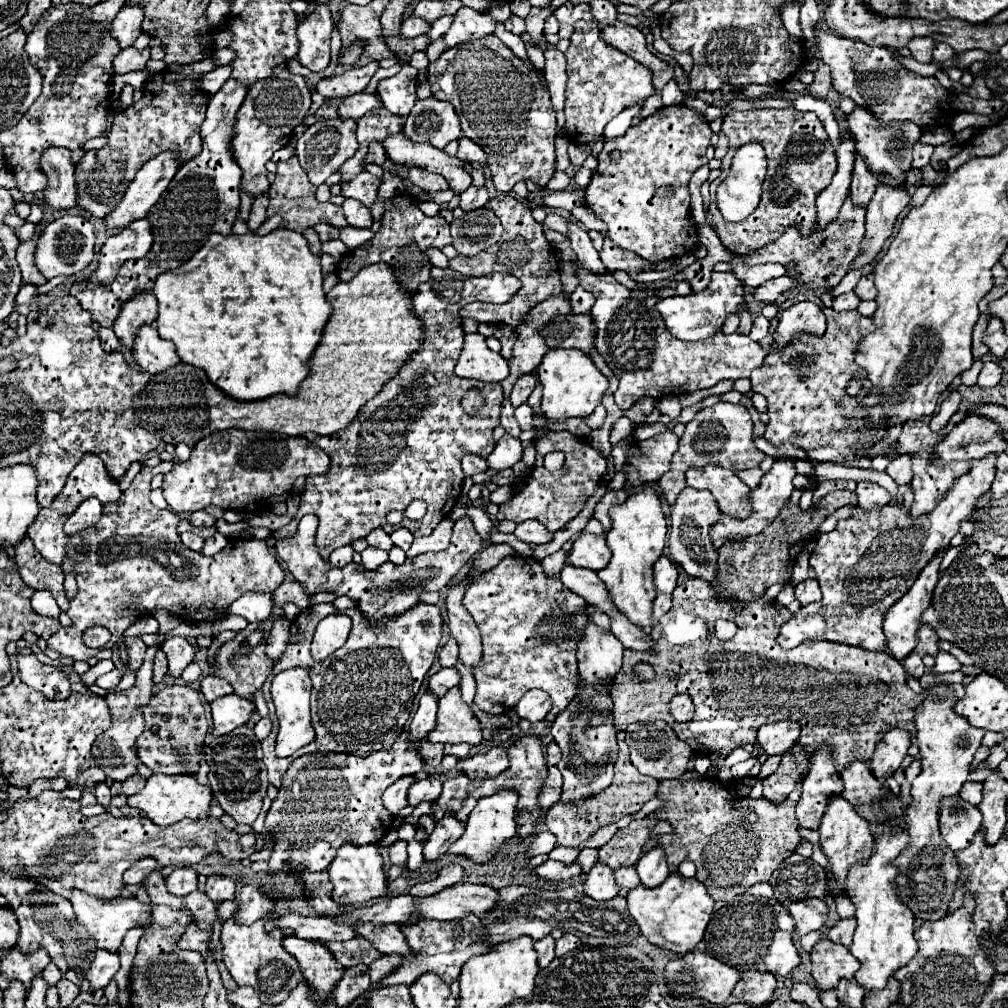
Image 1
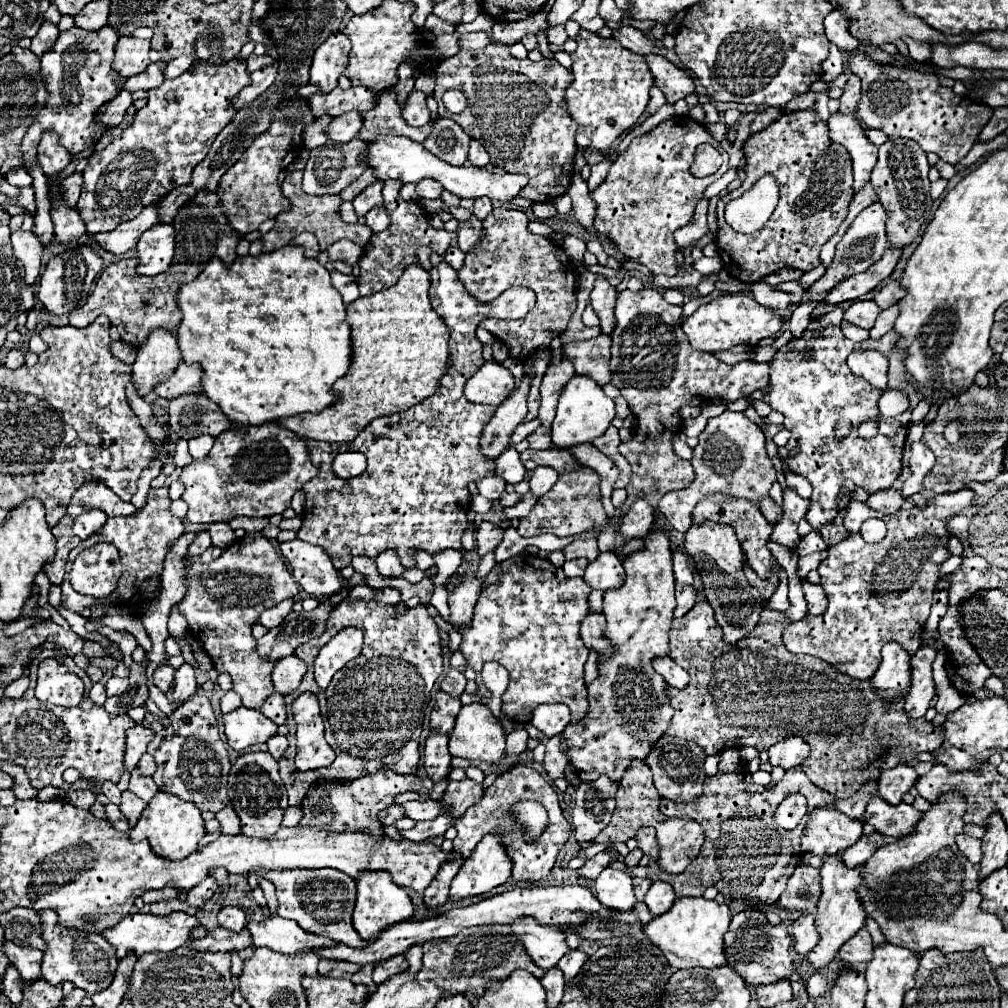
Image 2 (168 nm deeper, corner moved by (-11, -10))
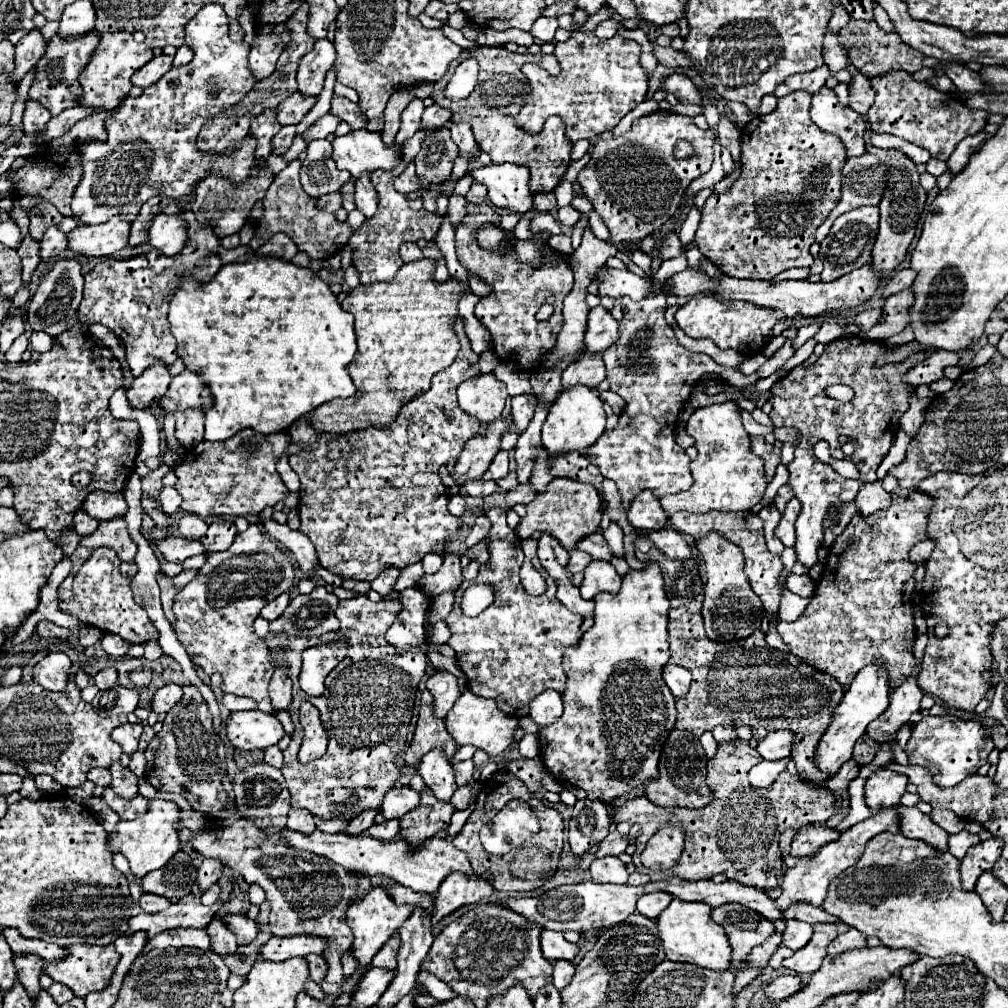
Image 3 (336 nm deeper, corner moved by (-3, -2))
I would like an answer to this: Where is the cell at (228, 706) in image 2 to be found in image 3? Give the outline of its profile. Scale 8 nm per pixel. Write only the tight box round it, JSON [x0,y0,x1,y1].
[222,694,256,710]

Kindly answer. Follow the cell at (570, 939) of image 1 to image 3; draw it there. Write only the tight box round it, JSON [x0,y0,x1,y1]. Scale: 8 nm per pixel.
[552,960,574,990]

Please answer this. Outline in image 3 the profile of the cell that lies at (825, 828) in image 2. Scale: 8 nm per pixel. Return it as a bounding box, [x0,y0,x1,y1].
[792,824,840,856]

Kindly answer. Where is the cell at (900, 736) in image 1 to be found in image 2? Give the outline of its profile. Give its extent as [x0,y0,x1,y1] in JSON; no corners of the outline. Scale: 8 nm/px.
[878,764,918,804]

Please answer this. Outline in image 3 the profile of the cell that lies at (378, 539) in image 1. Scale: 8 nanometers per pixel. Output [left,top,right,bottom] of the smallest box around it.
[370,566,400,596]

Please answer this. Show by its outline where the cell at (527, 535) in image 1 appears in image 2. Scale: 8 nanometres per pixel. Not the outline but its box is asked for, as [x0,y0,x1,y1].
[564,538,600,560]

